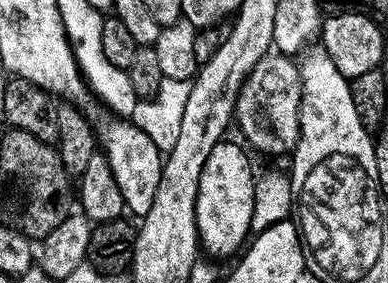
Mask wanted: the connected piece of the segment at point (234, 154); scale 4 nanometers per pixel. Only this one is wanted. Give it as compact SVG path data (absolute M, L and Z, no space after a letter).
M229 142L217 143L215 149L211 149L211 157L207 157L207 165L203 165L197 194L197 237L200 246L213 255L236 256L251 235L257 187L245 156L246 148L240 142Z

